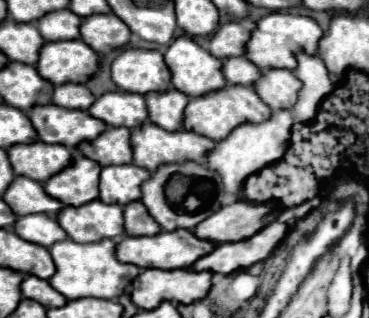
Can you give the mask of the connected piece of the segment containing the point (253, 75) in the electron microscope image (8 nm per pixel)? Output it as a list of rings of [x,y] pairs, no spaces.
[[[244,56],[224,60],[222,72],[230,84],[240,84],[240,86],[252,86],[252,82],[256,82],[256,78],[260,78],[262,74],[262,70],[256,64],[248,62],[248,58]]]

